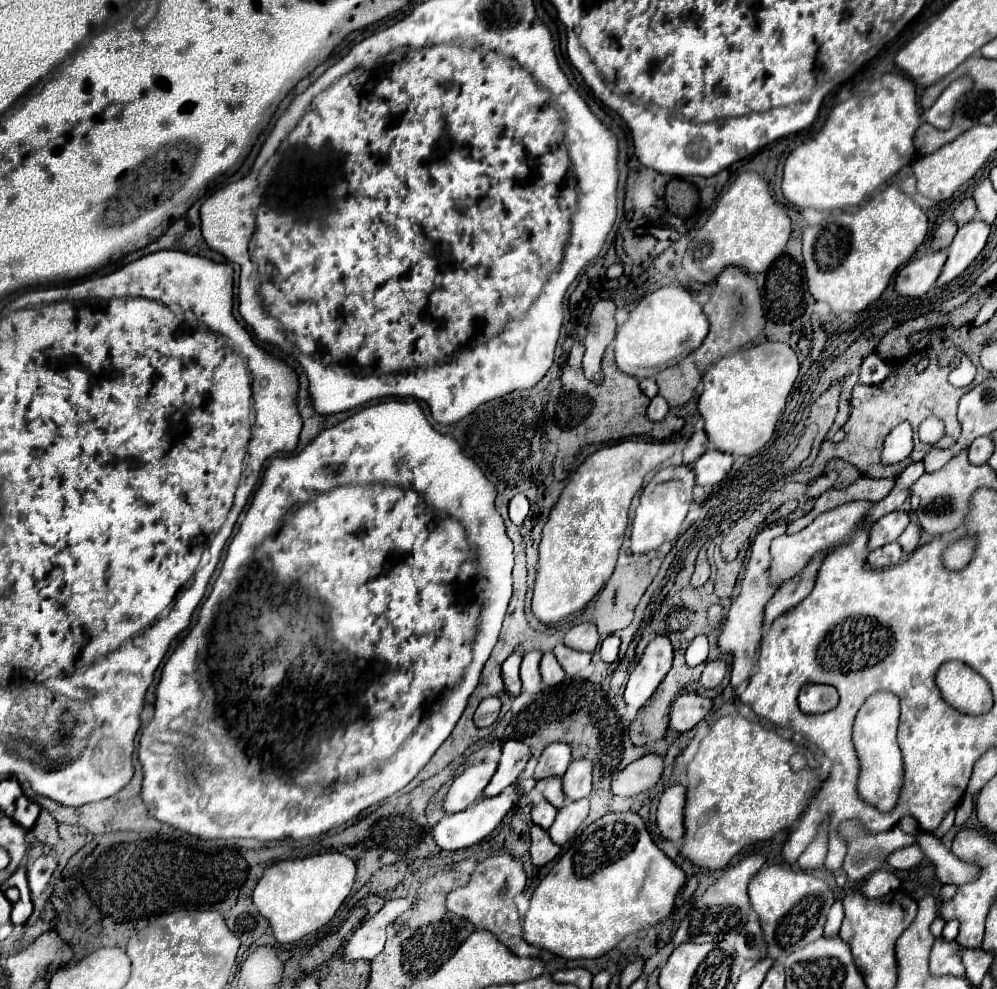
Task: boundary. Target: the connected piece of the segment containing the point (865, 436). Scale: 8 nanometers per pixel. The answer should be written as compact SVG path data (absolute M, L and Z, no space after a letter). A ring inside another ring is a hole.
M921 332L919 336L915 336L915 344L923 344L923 346L917 346L915 352L911 352L909 358L905 358L905 362L901 364L897 374L889 376L885 382L881 382L877 386L857 384L853 388L853 394L851 394L851 416L845 422L847 438L843 442L835 444L835 456L833 458L841 458L845 462L855 464L861 474L871 476L871 478L897 478L911 462L923 460L933 446L919 442L919 438L915 436L915 448L913 448L911 456L907 460L899 462L899 464L883 468L879 458L881 458L881 444L883 444L885 436L893 430L893 426L897 426L903 420L911 422L913 430L917 432L919 424L925 418L929 418L929 416L937 416L945 424L945 436L941 438L941 448L949 448L949 446L953 446L957 442L957 438L961 434L961 428L959 428L959 422L957 422L957 402L969 388L955 388L955 386L949 384L947 374L951 372L951 364L945 366L945 368L937 366L939 354L943 352L943 348L951 348L953 340L951 338L943 340L941 346L939 346L937 340L933 340L929 334L931 332ZM923 356L927 356L931 362L929 362L925 372L917 374L915 368L913 368L913 364L915 364L913 360L919 360Z

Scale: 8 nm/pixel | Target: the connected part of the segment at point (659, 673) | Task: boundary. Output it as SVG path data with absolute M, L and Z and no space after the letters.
M655 636L629 676L625 688L625 704L635 710L641 708L657 690L665 674L671 670L671 662L673 662L673 648L669 638Z

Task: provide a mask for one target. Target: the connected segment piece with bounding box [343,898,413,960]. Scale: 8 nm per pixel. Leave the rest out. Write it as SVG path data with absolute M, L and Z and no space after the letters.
M399 898L399 900L387 900L385 906L375 914L371 920L365 920L347 940L343 948L345 960L371 960L375 958L387 940L387 928L395 924L399 914L409 910L413 904L413 898Z

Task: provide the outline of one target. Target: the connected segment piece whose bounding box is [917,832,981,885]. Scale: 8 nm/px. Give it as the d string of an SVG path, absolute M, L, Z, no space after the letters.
M929 832L919 834L919 846L923 854L935 864L937 876L943 884L962 885L979 878L981 868L977 864L969 864L959 860L953 852L949 852L939 838L933 838Z

